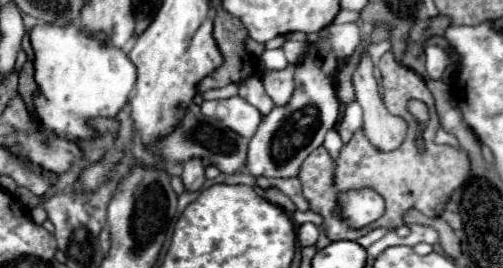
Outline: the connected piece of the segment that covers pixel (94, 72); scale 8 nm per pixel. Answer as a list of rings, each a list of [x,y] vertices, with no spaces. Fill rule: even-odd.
[[[36,25],[30,33],[30,43],[34,49],[34,77],[38,83],[38,95],[34,97],[36,103],[36,117],[40,119],[42,127],[48,135],[58,135],[68,141],[88,139],[94,131],[88,127],[88,119],[92,117],[114,117],[130,97],[130,91],[136,83],[136,67],[128,59],[128,55],[112,45],[102,43],[102,35],[88,37],[82,29],[74,25],[58,27],[58,25]]]

